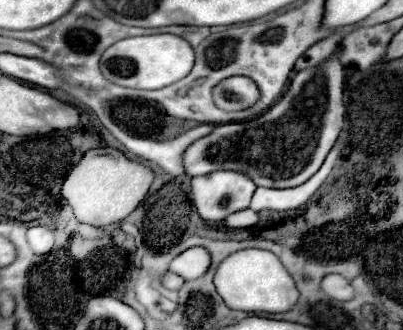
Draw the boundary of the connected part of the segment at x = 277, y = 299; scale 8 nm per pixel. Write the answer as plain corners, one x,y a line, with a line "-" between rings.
243,249
235,251
221,261
215,273
217,293
223,297
229,309
247,311
247,313
285,313
289,311
297,299
299,291
295,287
293,277
281,265
279,257
265,249

